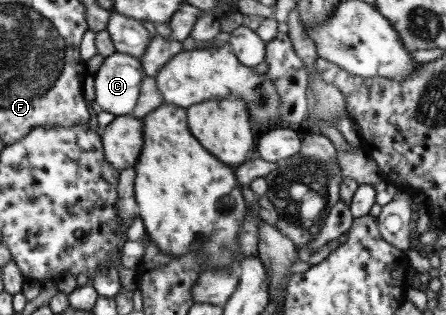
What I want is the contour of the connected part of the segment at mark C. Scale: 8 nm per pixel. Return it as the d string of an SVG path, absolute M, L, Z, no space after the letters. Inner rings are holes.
M117 52L109 55L92 78L99 110L114 116L130 115L140 97L140 85L148 77L140 57Z

